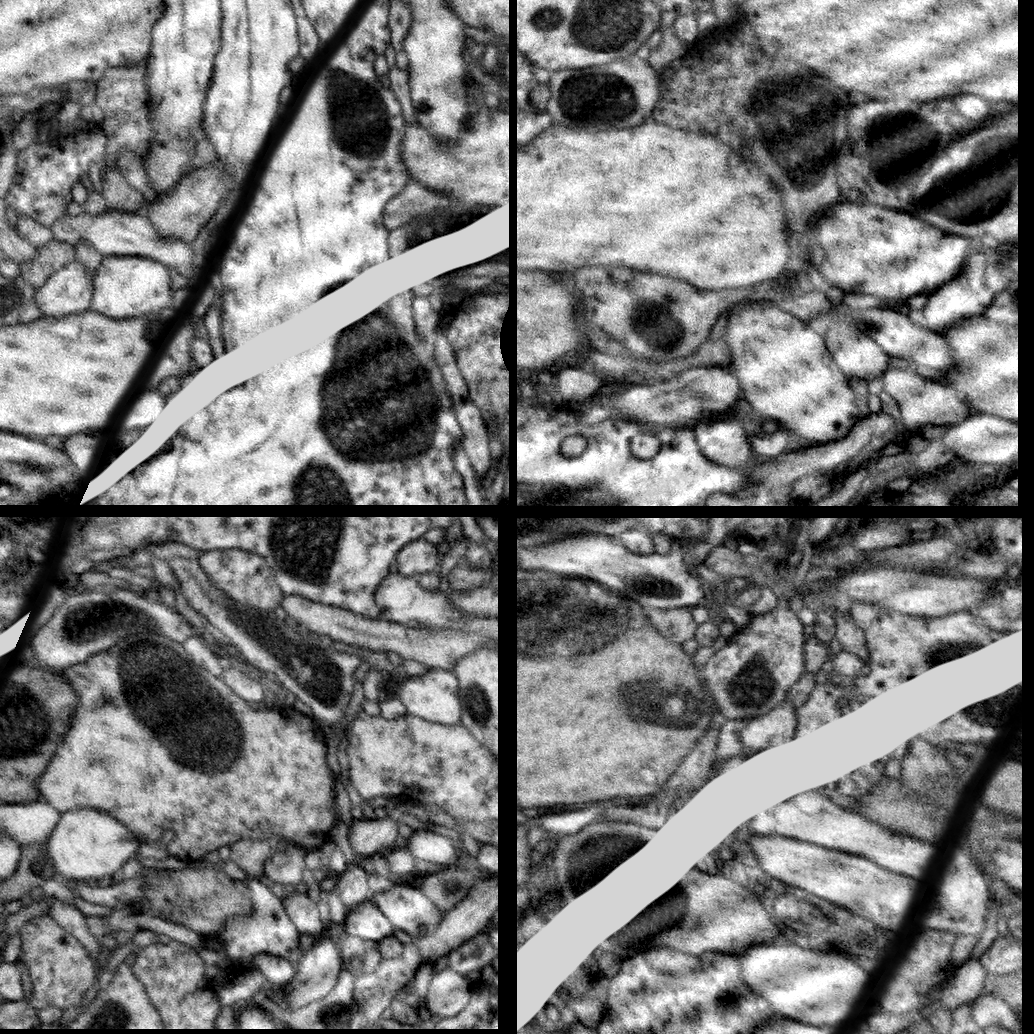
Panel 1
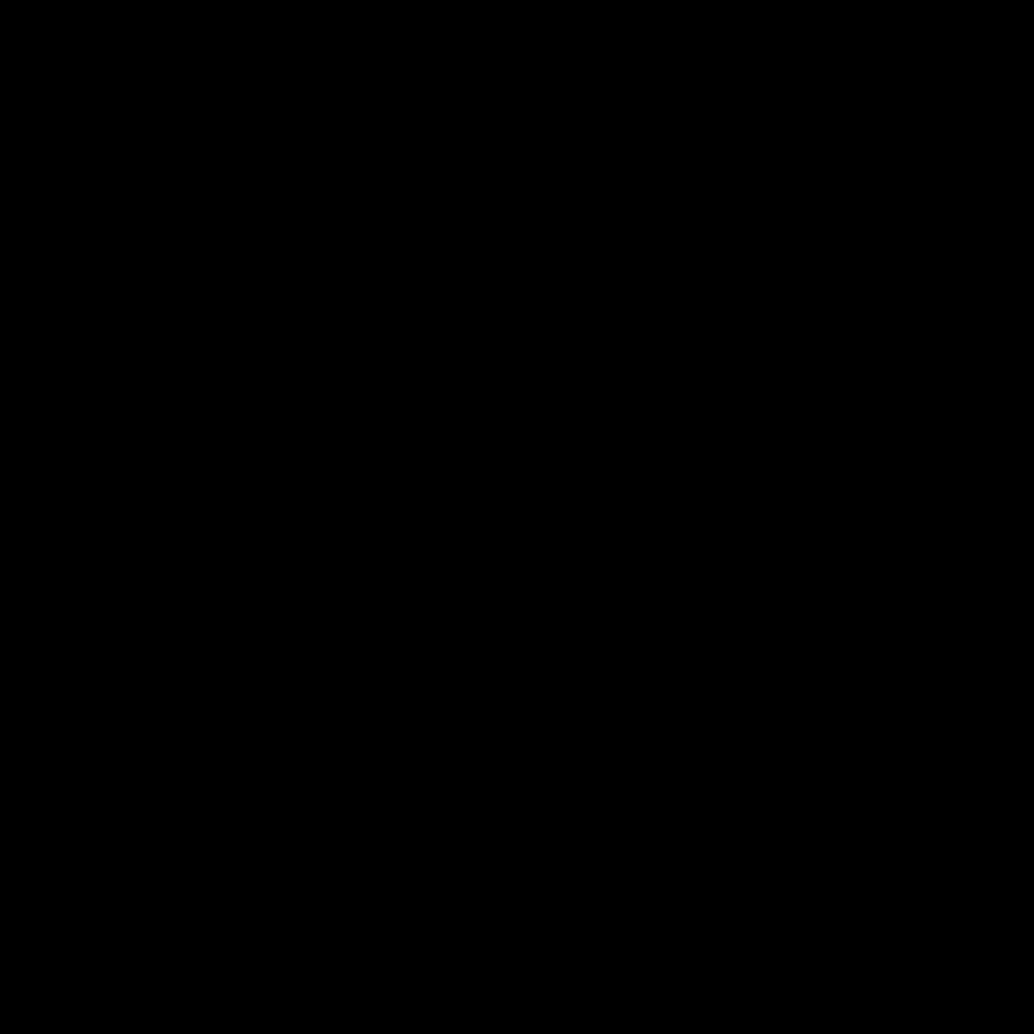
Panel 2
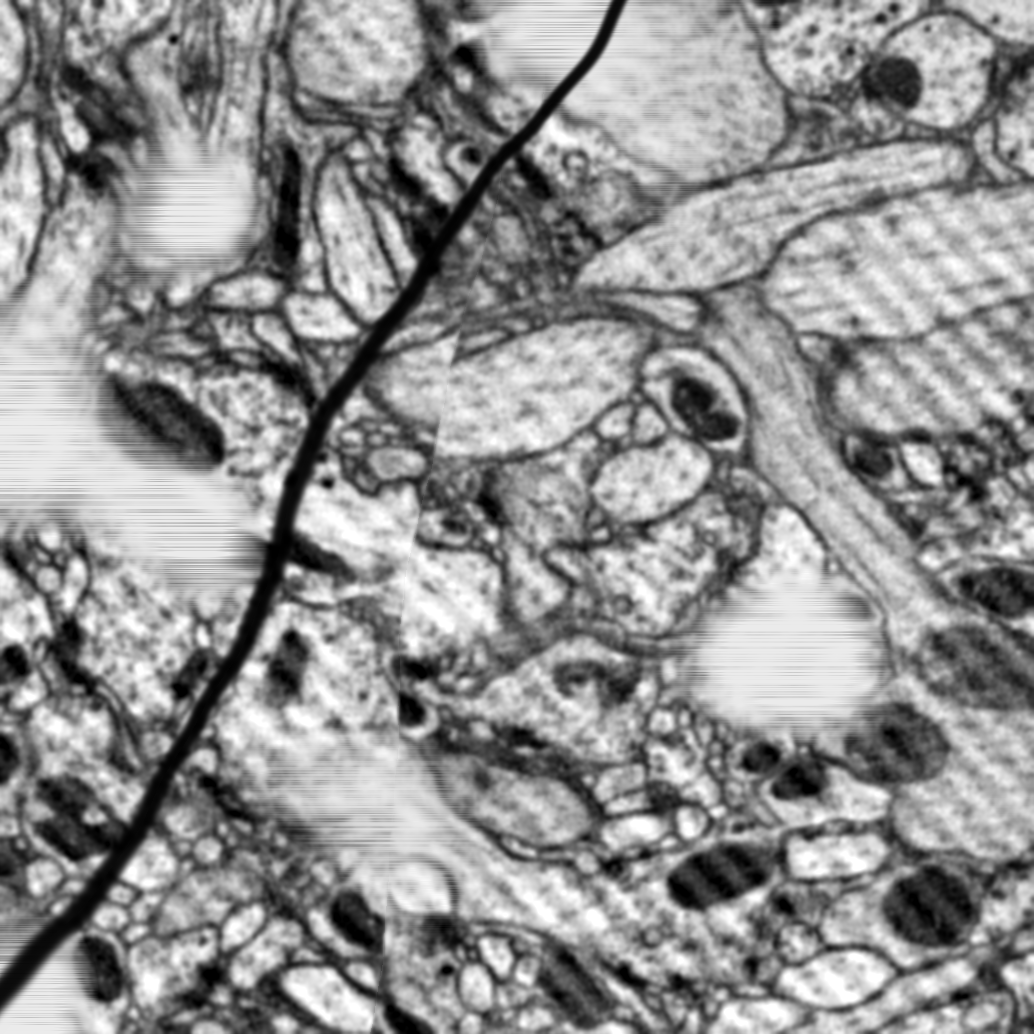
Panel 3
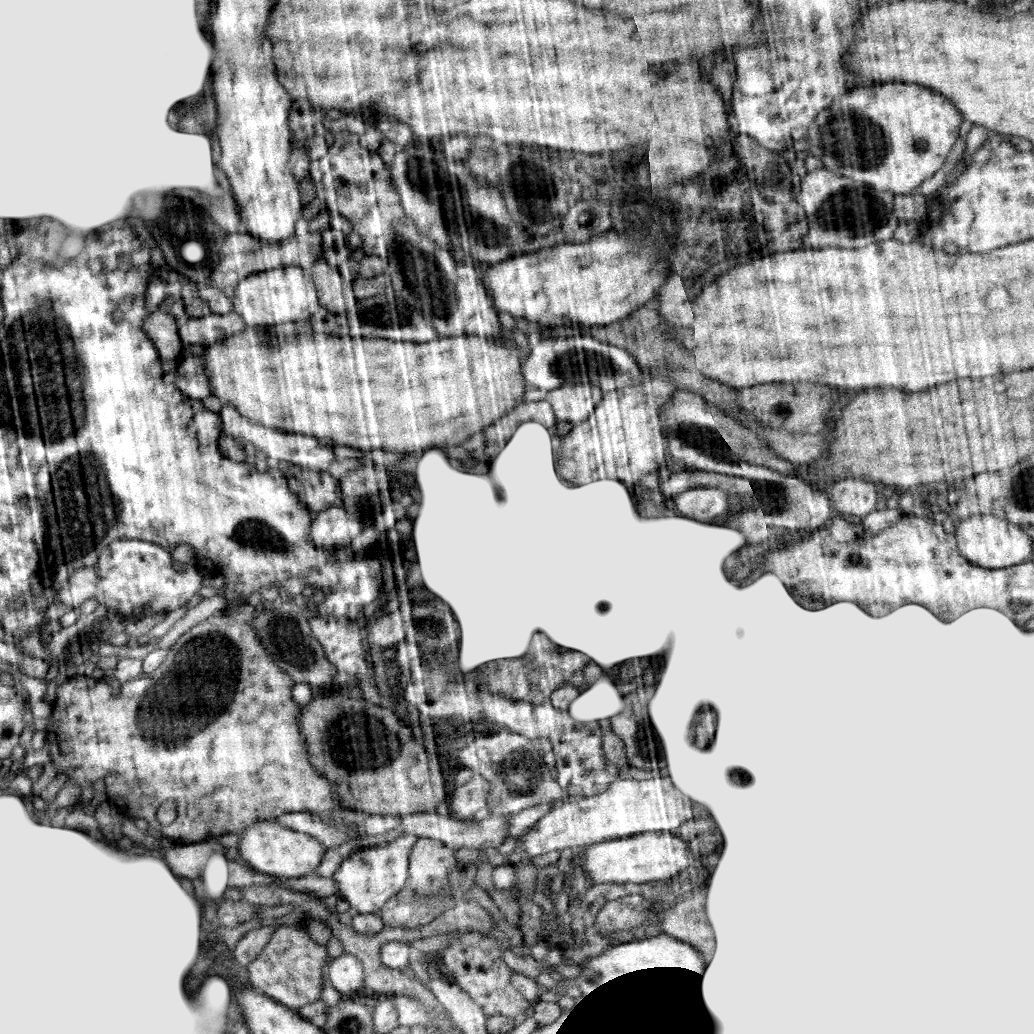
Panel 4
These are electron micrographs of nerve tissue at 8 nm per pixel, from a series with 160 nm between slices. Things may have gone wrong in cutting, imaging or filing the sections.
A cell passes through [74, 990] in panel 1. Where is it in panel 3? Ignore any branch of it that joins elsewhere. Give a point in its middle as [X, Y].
[405, 967]

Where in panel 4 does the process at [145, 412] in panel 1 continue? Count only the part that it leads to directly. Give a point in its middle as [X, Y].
[304, 451]

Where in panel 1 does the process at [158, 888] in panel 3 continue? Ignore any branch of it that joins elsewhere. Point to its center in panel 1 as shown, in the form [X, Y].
[364, 921]

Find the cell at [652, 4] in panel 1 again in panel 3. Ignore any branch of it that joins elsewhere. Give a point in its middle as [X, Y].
[936, 71]

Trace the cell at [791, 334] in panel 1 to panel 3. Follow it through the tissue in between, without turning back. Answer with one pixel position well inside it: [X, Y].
[637, 486]

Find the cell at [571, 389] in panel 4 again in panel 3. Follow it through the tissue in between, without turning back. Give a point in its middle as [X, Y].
[647, 426]

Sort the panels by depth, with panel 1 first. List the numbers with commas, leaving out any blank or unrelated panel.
1, 4, 3

